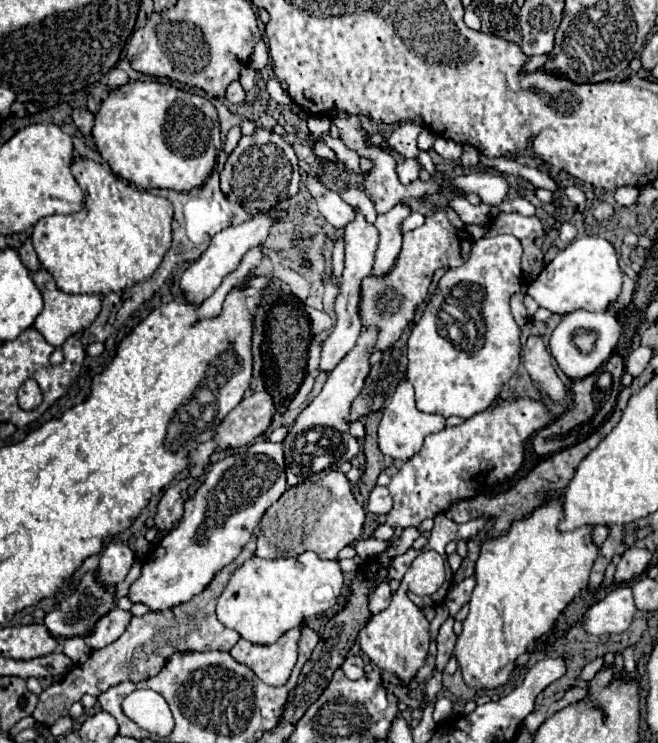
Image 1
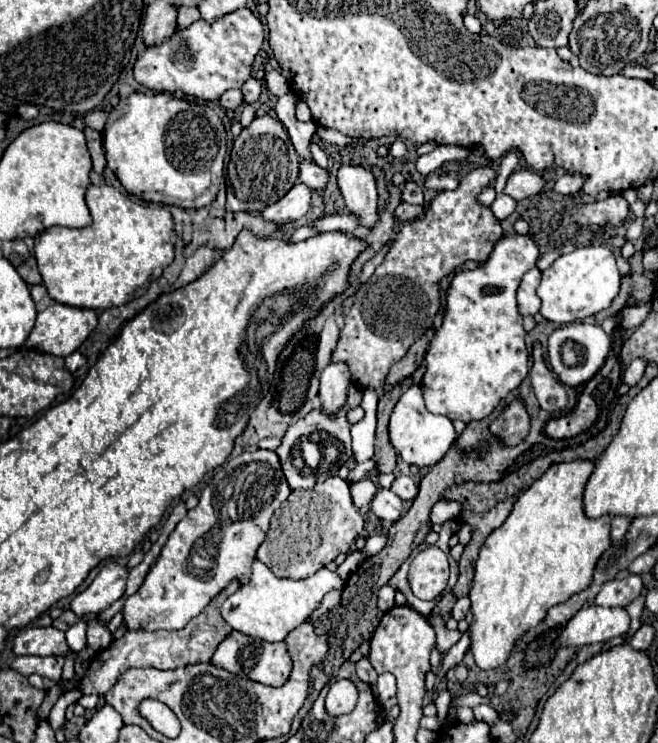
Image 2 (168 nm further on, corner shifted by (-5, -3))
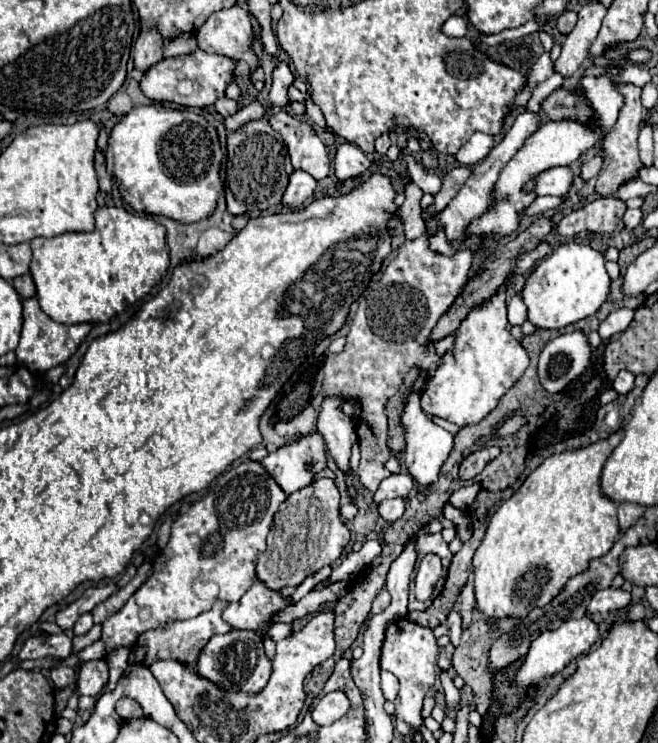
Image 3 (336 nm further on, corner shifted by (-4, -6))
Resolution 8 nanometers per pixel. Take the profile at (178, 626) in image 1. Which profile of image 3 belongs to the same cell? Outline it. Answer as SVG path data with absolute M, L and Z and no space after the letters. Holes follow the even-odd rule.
M218 600L210 610L202 612L202 614L194 616L194 618L188 618L188 620L174 620L174 622L162 626L162 628L154 628L154 630L144 632L144 634L138 638L138 642L136 642L136 644L146 644L146 646L148 646L148 654L146 654L144 664L150 666L150 662L156 662L158 658L170 658L170 660L188 662L190 666L194 666L194 662L196 662L196 658L198 658L202 646L208 642L210 636L214 636L216 632L226 634L226 632L232 630L232 626L226 624L226 622L222 620L222 616L220 616L222 610L224 610L226 606L228 606L226 602Z

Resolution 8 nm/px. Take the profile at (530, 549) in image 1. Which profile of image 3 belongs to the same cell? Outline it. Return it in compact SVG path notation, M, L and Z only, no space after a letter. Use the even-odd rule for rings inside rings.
M624 430L612 432L608 438L598 440L584 448L566 450L546 458L522 486L502 502L502 506L490 518L486 536L474 554L474 592L476 606L486 618L498 616L526 616L534 606L546 606L558 590L574 576L586 570L590 558L604 556L616 538L620 536L616 510L618 504L612 502L600 490L600 476L606 458L624 438Z

